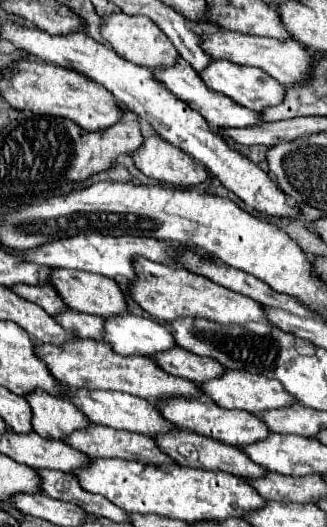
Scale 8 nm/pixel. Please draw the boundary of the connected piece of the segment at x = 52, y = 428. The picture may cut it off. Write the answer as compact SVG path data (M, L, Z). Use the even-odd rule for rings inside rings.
M36 390L26 396L30 408L32 408L32 426L34 432L42 438L50 440L64 440L76 430L86 430L92 426L92 422L84 416L82 410L78 410L72 402L54 398L42 390Z

